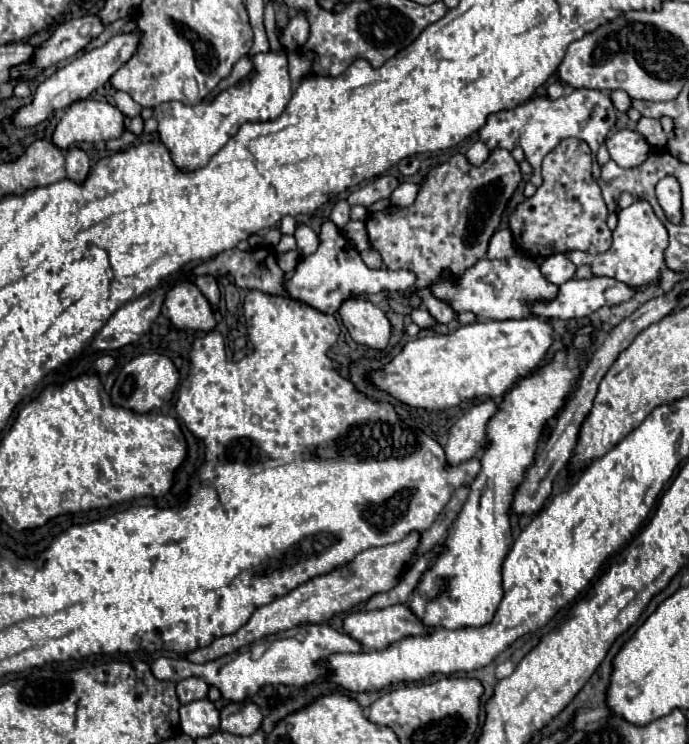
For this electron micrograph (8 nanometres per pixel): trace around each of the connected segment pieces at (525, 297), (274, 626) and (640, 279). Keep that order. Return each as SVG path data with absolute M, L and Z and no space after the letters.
M509 257L501 261L491 261L491 259L481 259L477 261L471 269L467 269L457 281L441 281L431 287L433 295L451 303L453 311L463 313L463 311L473 311L477 317L483 319L527 319L533 315L531 307L535 303L545 303L557 297L559 287L549 283L541 271L539 265L523 259L523 257Z
M413 531L403 541L397 541L393 545L373 547L373 549L359 553L353 561L339 565L325 575L317 575L315 579L309 579L307 583L303 583L297 589L293 589L291 593L275 599L273 603L259 607L237 633L223 635L223 637L215 639L211 645L197 649L193 653L187 653L187 659L191 663L205 663L207 659L219 659L219 655L229 655L231 649L245 647L245 645L261 639L263 635L273 635L273 633L279 633L279 631L285 631L285 629L291 629L291 627L297 627L303 623L325 623L325 621L329 621L329 617L353 609L361 601L367 601L371 595L393 589L399 583L399 577L401 577L405 565L411 561L411 551L415 551L415 543L419 543L417 531Z
M643 199L635 201L627 209L619 209L617 227L613 231L613 245L599 255L587 255L583 251L569 251L567 257L577 263L587 263L597 277L615 277L631 287L641 287L659 279L659 267L663 265L663 251L667 247L667 229L653 213L651 205Z

